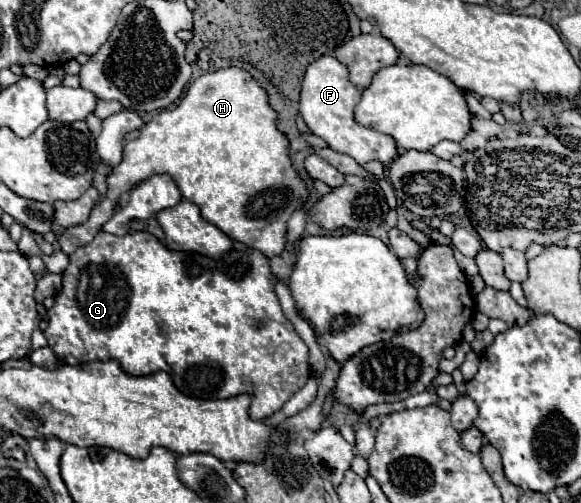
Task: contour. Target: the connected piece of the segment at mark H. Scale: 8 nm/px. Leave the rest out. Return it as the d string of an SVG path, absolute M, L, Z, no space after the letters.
M237 66L207 72L199 76L179 100L177 106L169 110L161 110L153 120L143 124L139 138L131 140L123 148L121 164L113 166L107 176L107 194L105 198L91 210L91 216L85 224L69 226L59 238L59 248L65 254L73 254L77 248L89 244L101 226L115 214L115 208L121 200L121 194L131 192L137 184L145 182L157 174L169 174L181 196L199 206L201 216L223 230L229 238L243 242L245 246L263 252L267 258L281 254L285 248L285 232L287 232L287 218L295 208L299 208L309 192L303 180L291 166L289 156L289 142L275 126L275 112L267 104L265 90L243 70Z

